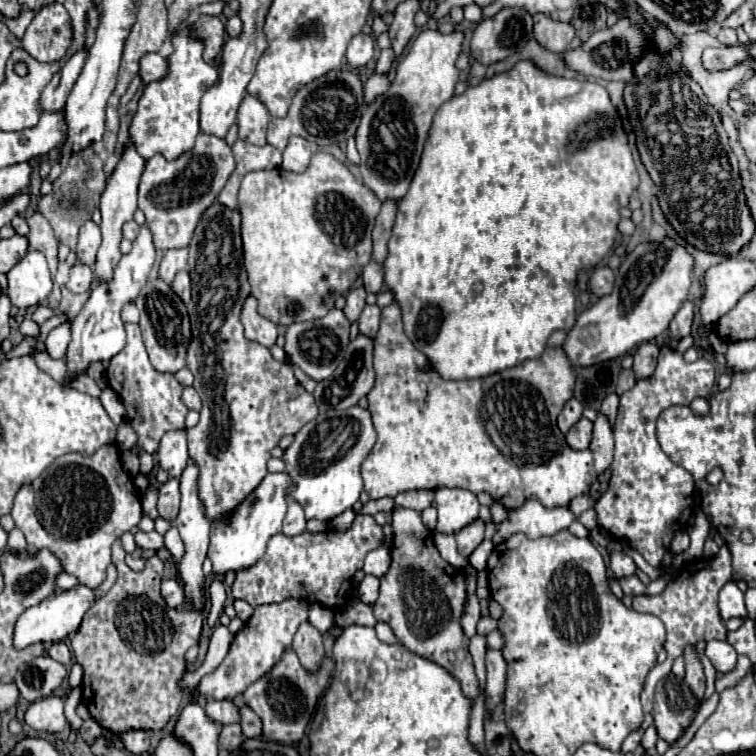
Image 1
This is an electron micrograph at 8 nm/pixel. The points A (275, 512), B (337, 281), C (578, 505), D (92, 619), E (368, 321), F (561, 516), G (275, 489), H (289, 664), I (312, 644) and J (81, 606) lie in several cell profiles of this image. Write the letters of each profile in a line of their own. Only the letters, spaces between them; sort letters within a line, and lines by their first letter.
A G
B
C
D
E
F
H
I
J

